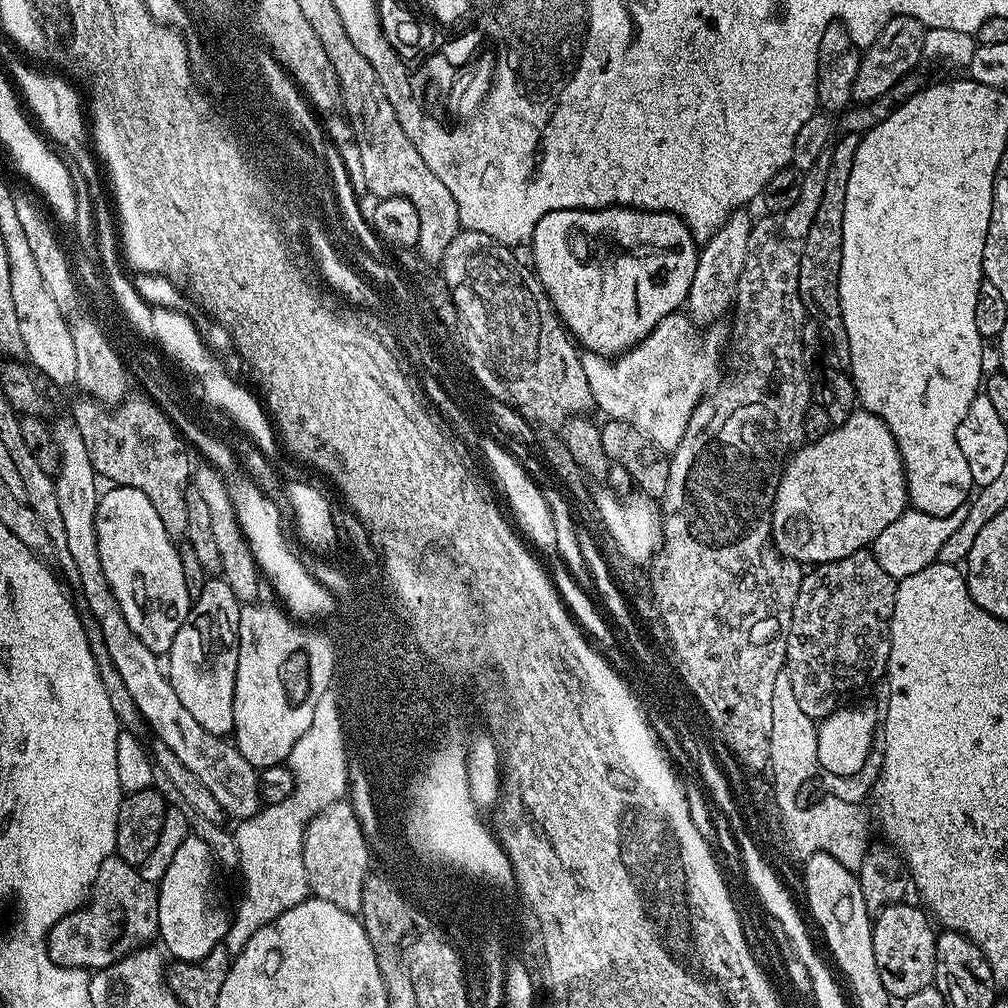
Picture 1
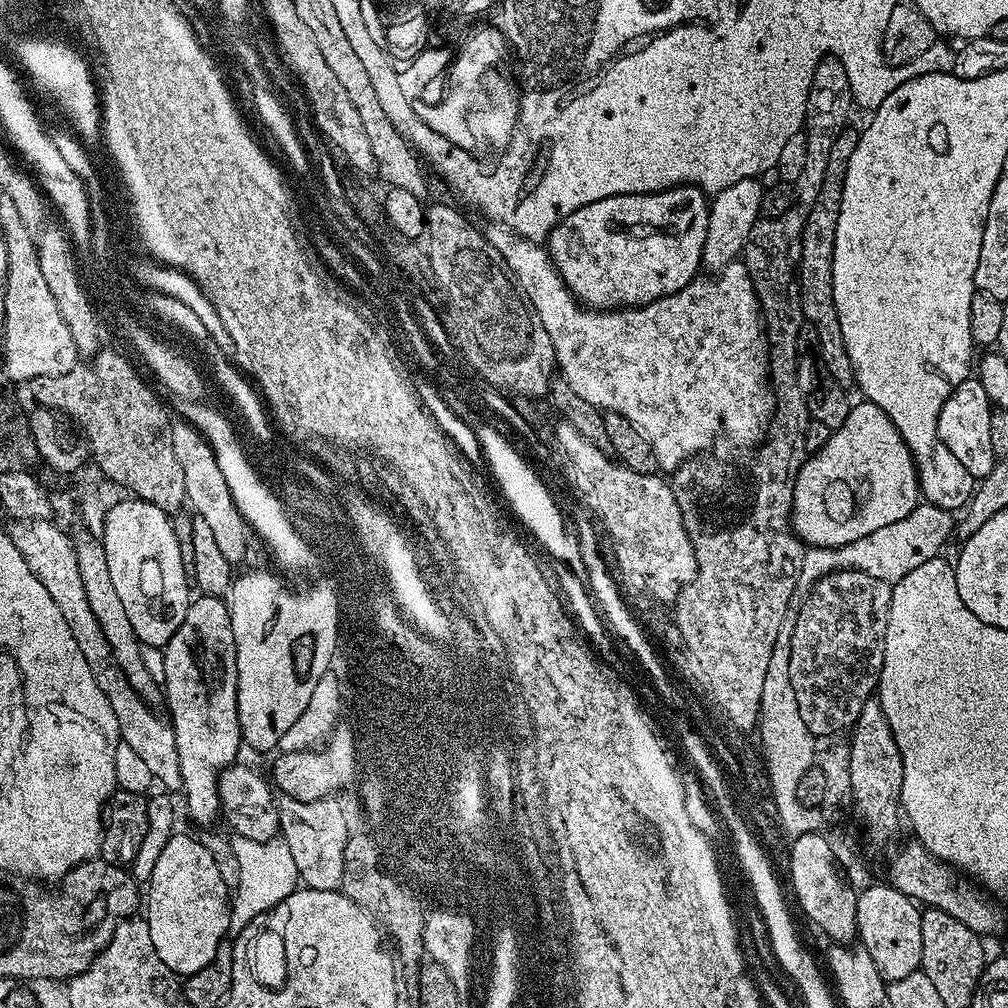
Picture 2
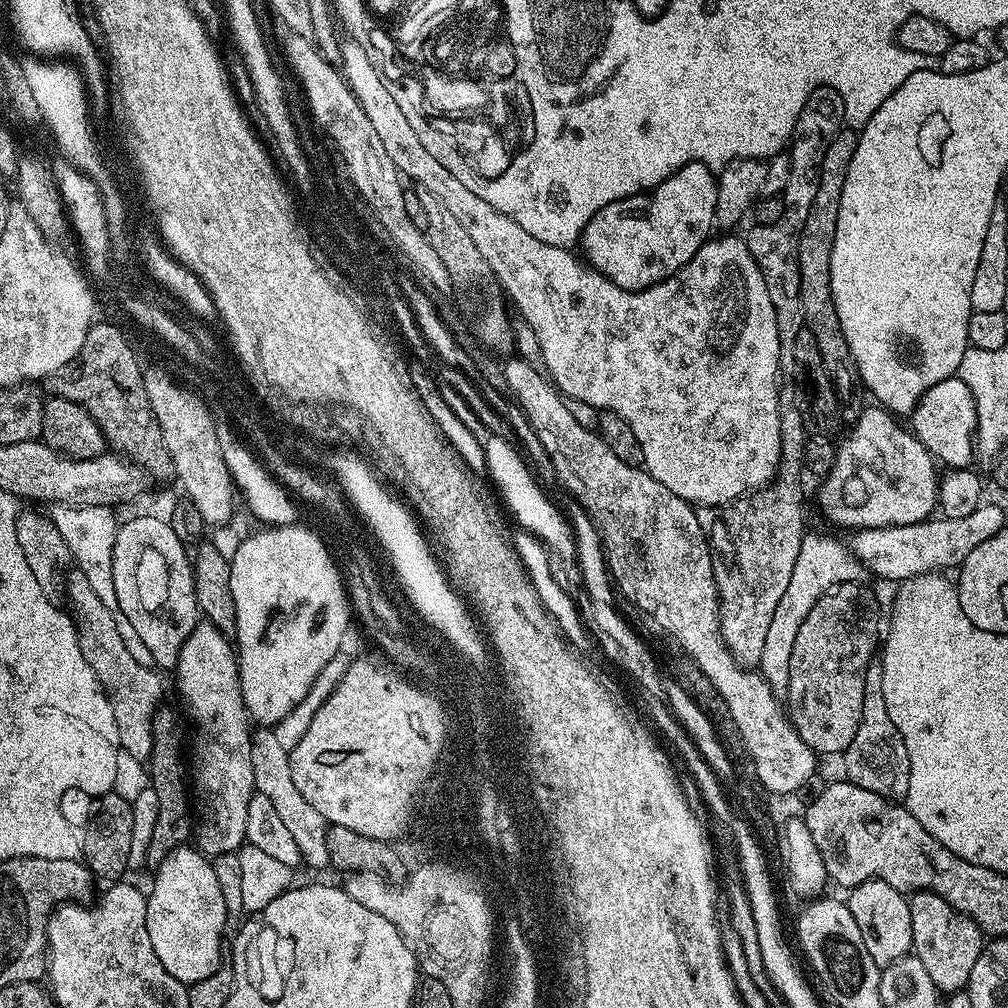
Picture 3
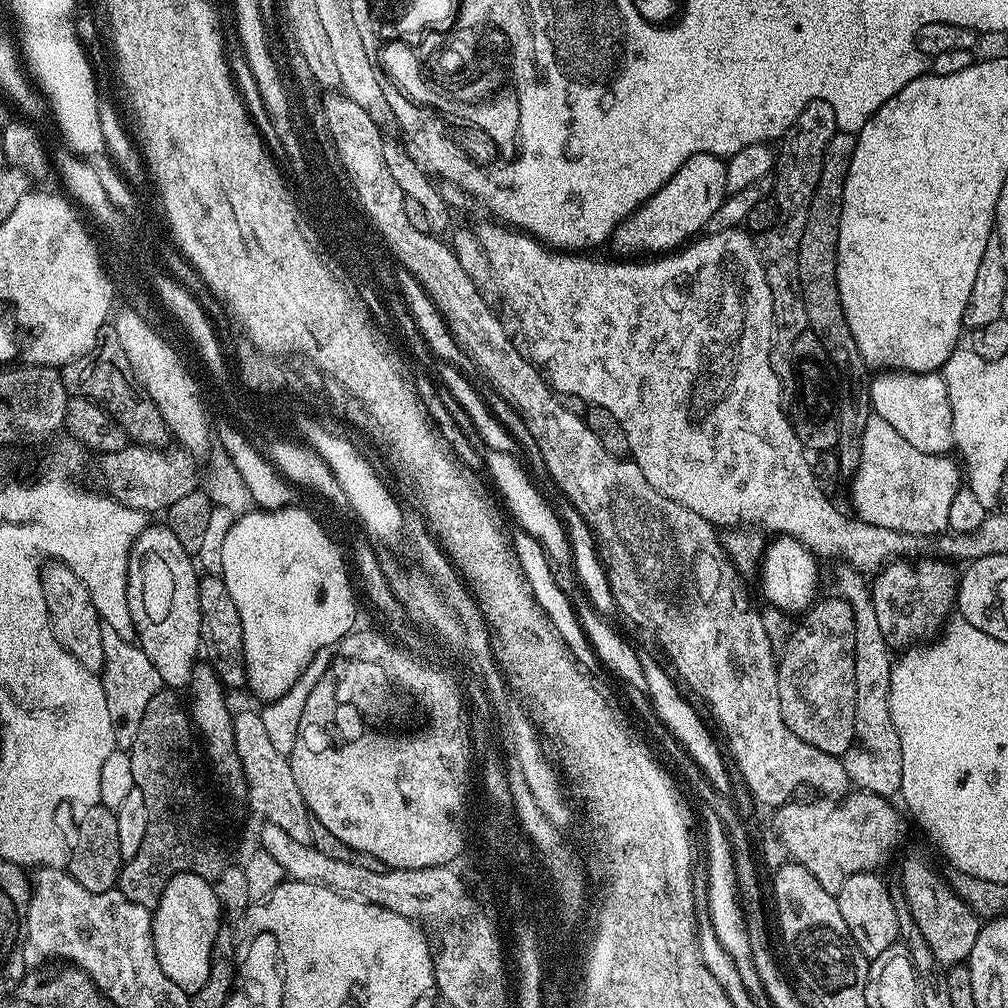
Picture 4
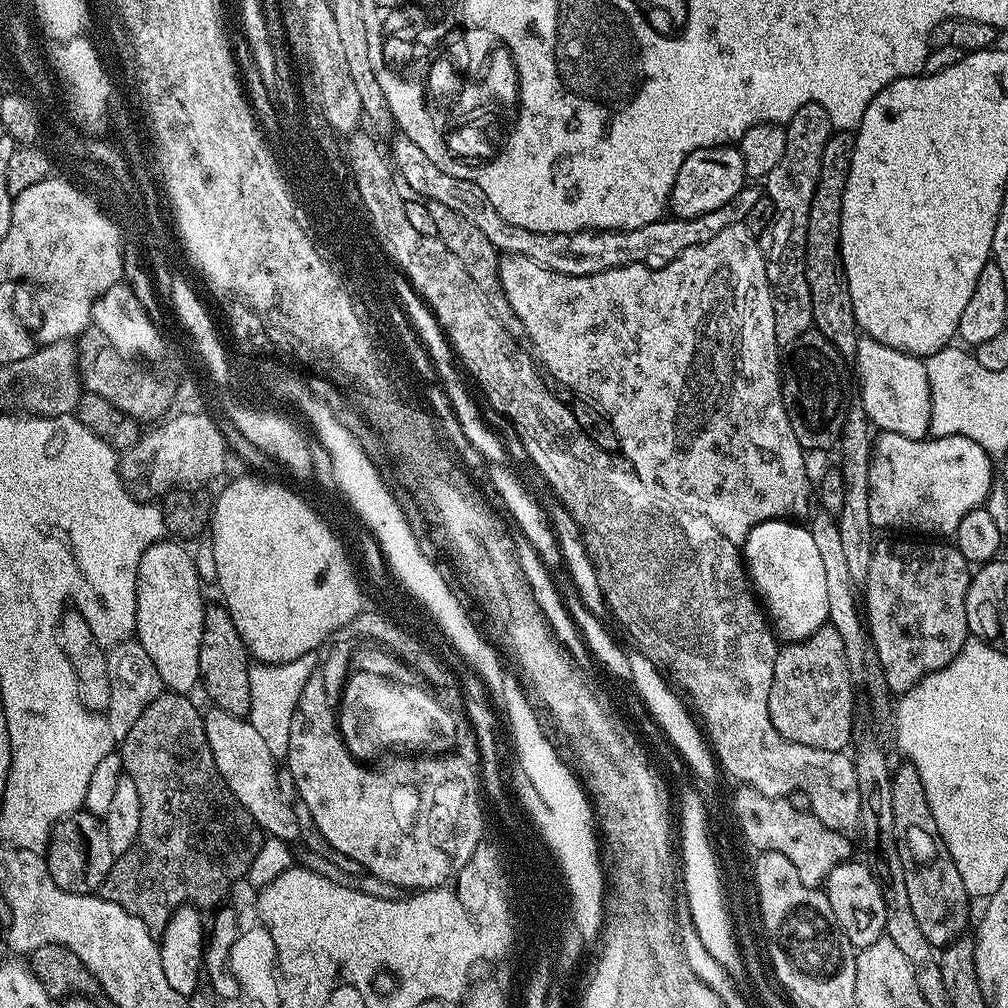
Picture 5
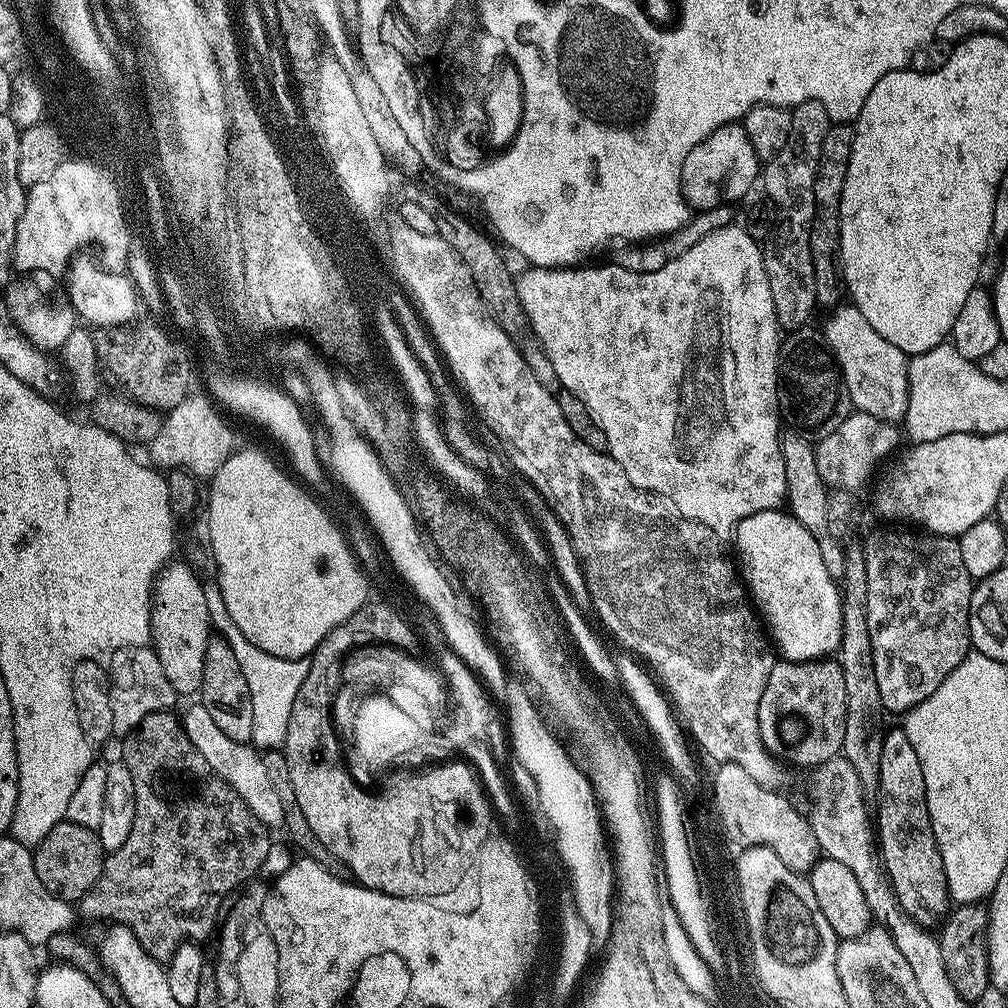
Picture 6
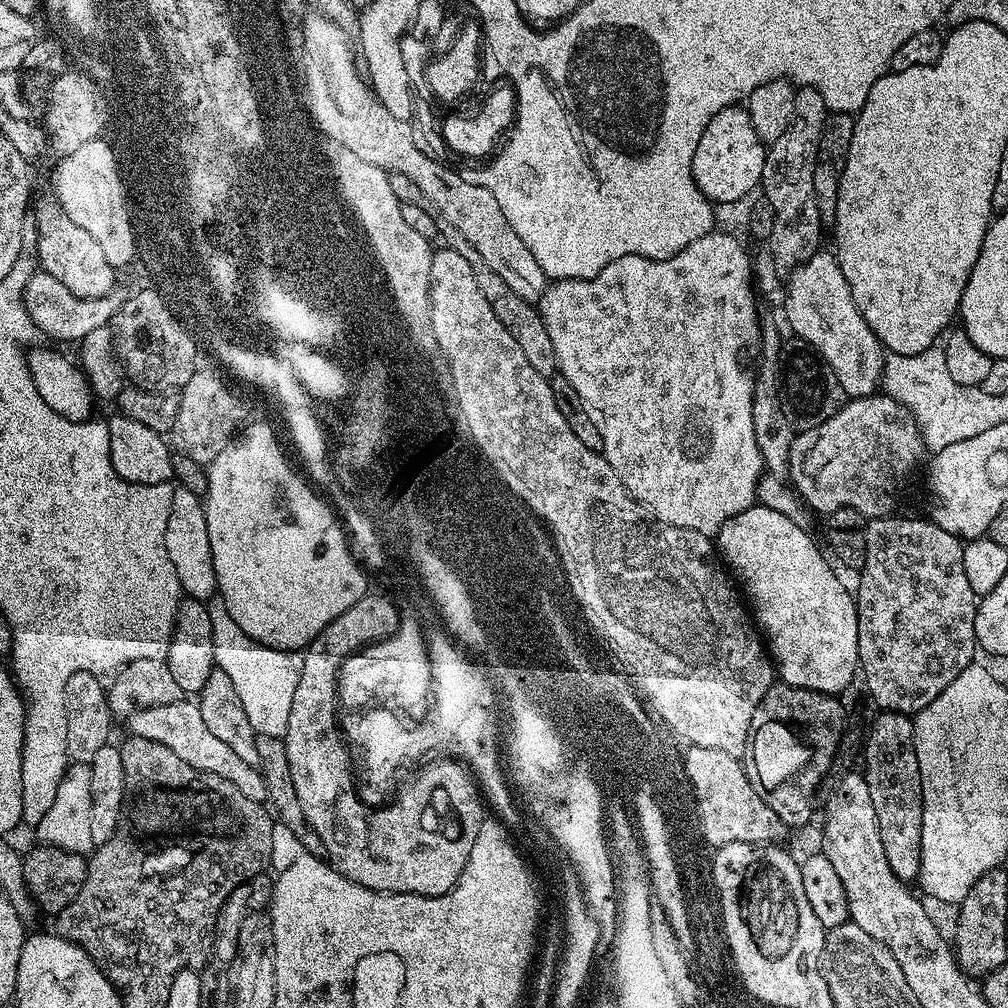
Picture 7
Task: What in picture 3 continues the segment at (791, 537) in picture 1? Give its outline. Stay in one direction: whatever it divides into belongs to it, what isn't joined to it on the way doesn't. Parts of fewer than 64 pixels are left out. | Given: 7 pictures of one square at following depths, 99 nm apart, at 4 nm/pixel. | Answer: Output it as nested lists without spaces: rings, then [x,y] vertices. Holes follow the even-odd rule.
[[[868,406],[851,425],[852,433],[839,441],[834,464],[816,492],[816,504],[830,523],[847,530],[897,528],[927,520],[937,511],[937,461],[899,423],[888,409]]]

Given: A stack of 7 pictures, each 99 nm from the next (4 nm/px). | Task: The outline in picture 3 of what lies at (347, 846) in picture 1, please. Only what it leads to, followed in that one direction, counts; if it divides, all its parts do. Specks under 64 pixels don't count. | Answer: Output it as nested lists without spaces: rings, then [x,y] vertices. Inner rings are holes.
[[[260,726],[253,731],[250,758],[254,770],[256,792],[270,798],[275,812],[282,817],[282,823],[286,826],[286,830],[290,830],[290,835],[294,837],[294,842],[298,845],[301,861],[312,868],[327,869],[329,862],[326,834],[330,825],[322,818],[322,814],[318,814],[318,810],[314,810],[314,806],[310,806],[310,802],[306,802],[306,798],[298,794],[298,786],[294,786],[294,778],[290,778],[288,753],[282,750],[282,745],[278,742],[278,734],[271,727]]]

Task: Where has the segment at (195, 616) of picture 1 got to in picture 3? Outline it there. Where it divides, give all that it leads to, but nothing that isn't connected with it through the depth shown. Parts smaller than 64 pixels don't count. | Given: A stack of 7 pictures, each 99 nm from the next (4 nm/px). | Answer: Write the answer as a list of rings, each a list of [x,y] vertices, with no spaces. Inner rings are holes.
[[[211,622],[197,623],[196,629],[190,634],[190,638],[186,638],[186,642],[182,642],[182,650],[178,654],[178,662],[174,669],[174,675],[176,675],[176,688],[180,691],[180,700],[184,703],[184,708],[188,711],[189,718],[196,723],[196,792],[194,788],[194,804],[195,807],[196,804],[200,807],[200,820],[198,816],[198,823],[194,828],[195,847],[199,848],[209,858],[215,858],[222,854],[230,854],[231,852],[239,853],[240,849],[245,847],[246,844],[246,814],[248,813],[252,797],[256,792],[256,783],[254,782],[254,770],[252,769],[252,759],[250,758],[253,729],[251,727],[248,728],[250,717],[242,698],[237,649],[234,647],[233,641],[225,633],[221,632],[215,624]]]

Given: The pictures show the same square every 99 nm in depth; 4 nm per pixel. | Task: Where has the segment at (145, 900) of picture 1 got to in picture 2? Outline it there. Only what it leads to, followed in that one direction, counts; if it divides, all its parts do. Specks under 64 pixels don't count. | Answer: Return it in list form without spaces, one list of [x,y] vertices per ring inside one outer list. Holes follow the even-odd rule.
[[[103,858],[78,865],[59,881],[57,888],[56,892],[51,892],[36,882],[36,892],[44,894],[40,900],[32,900],[28,932],[24,932],[24,948],[20,948],[16,956],[4,960],[4,974],[8,979],[64,982],[84,973],[112,940],[120,921],[131,919],[142,904],[139,883],[131,873]]]

